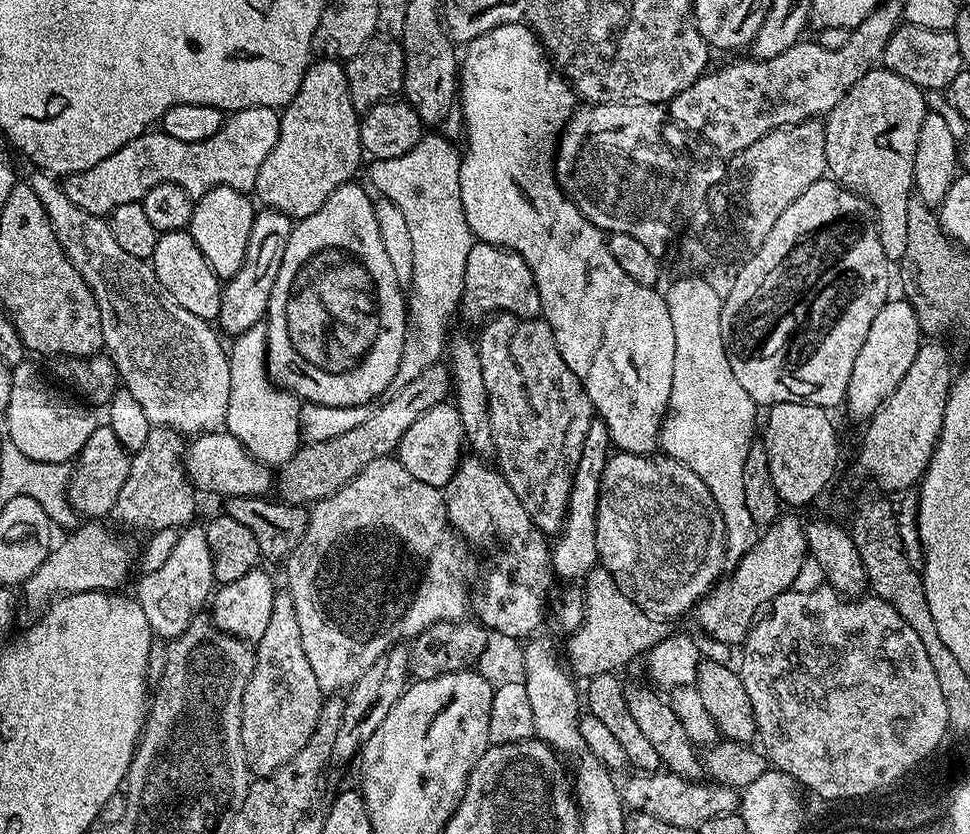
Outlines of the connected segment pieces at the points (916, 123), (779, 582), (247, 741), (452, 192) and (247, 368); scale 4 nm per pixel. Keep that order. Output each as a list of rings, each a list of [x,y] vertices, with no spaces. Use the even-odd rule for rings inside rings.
[[[877,66],[862,74],[826,116],[827,175],[866,197],[875,208],[882,254],[889,262],[898,262],[906,254],[906,214],[914,199],[912,179],[918,134],[930,111],[924,96],[925,89]]]
[[[788,514],[775,520],[773,524],[767,525],[753,548],[739,561],[731,565],[732,573],[728,577],[725,575],[723,578],[717,579],[716,583],[700,597],[694,609],[694,615],[696,615],[696,624],[701,628],[700,632],[705,637],[712,637],[729,646],[743,645],[749,630],[756,623],[762,610],[771,605],[775,596],[781,596],[793,587],[803,564],[808,559],[808,540],[805,529],[805,525],[803,522],[801,524],[798,517],[788,516]]]
[[[277,591],[270,622],[262,638],[255,641],[254,674],[246,682],[242,698],[242,746],[251,771],[257,777],[269,776],[306,746],[326,696],[310,670],[306,650],[302,650],[302,630],[294,610],[291,591]]]
[[[425,134],[420,137],[420,141],[414,146],[414,150],[410,150],[406,154],[402,154],[398,158],[386,158],[385,160],[372,160],[369,163],[368,176],[376,184],[384,184],[383,195],[395,202],[400,207],[402,214],[406,218],[406,226],[410,226],[410,243],[414,246],[414,264],[412,266],[412,282],[410,285],[410,291],[406,296],[406,320],[416,333],[409,335],[404,342],[404,356],[400,359],[399,375],[403,377],[405,381],[412,378],[417,378],[418,374],[426,370],[431,364],[437,363],[445,355],[446,352],[446,331],[444,332],[444,326],[448,322],[448,315],[452,311],[457,311],[458,305],[461,303],[464,295],[464,275],[466,274],[466,254],[470,254],[472,245],[474,243],[474,237],[470,226],[466,222],[466,214],[462,210],[462,198],[460,197],[460,157],[461,153],[458,148],[455,148],[450,141],[444,136],[431,136],[431,134]]]
[[[260,321],[236,336],[228,350],[230,366],[230,401],[227,402],[225,429],[240,440],[240,444],[256,460],[269,466],[279,466],[291,459],[300,448],[301,399],[286,390],[276,388],[266,370],[267,325]]]

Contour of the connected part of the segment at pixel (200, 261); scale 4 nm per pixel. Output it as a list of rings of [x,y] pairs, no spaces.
[[[188,231],[159,233],[150,263],[158,282],[162,282],[162,286],[172,295],[174,302],[178,302],[178,306],[209,322],[219,317],[222,282],[214,274],[210,262],[206,262],[202,250],[198,250],[198,242],[194,242]]]

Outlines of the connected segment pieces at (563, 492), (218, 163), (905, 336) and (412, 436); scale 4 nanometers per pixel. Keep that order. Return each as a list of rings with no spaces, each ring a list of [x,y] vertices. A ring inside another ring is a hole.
[[[502,312],[485,324],[488,325],[475,337],[475,342],[488,395],[490,430],[496,447],[494,464],[506,478],[510,490],[518,494],[518,502],[522,502],[522,510],[526,510],[537,532],[552,538],[564,524],[576,463],[582,458],[582,446],[594,419],[594,409],[582,382],[578,382],[574,370],[566,366],[552,328],[544,319]]]
[[[262,106],[231,113],[218,134],[202,142],[178,142],[178,138],[170,138],[163,130],[149,130],[114,150],[110,158],[102,158],[98,166],[64,176],[62,187],[74,206],[82,206],[82,210],[102,217],[118,206],[143,201],[144,195],[158,186],[158,182],[174,182],[194,198],[205,196],[218,186],[230,186],[248,194],[255,189],[258,170],[266,162],[266,154],[274,150],[279,133],[280,112]]]
[[[903,298],[889,299],[888,303],[882,306],[882,310],[878,310],[878,315],[870,325],[870,331],[866,334],[866,342],[862,342],[862,350],[858,350],[858,359],[854,361],[854,371],[850,373],[846,409],[848,408],[849,414],[854,419],[861,420],[861,422],[871,420],[874,413],[884,405],[886,398],[894,394],[898,382],[906,378],[906,370],[910,370],[910,366],[914,363],[914,354],[918,354],[921,343],[922,333],[918,326],[918,314],[914,306],[910,306]]]
[[[443,402],[422,413],[406,430],[400,440],[398,458],[402,466],[406,466],[406,470],[410,470],[414,478],[418,478],[418,482],[426,482],[426,486],[443,489],[462,459],[460,451],[465,451],[465,448],[464,427],[456,405]]]

